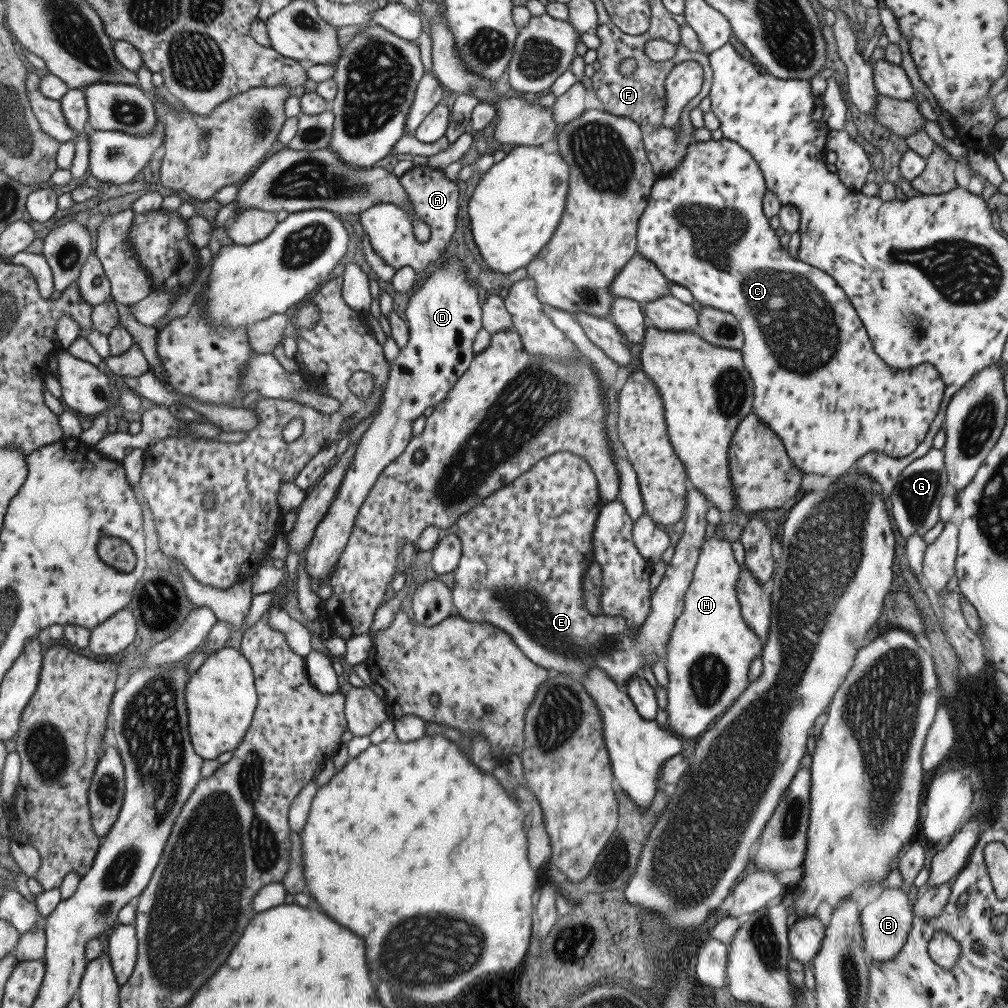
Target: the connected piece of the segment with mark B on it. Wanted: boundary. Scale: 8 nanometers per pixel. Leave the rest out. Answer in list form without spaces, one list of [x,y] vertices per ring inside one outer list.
[[[899,885],[886,888],[873,902],[860,911],[863,926],[864,951],[874,961],[892,960],[906,943],[913,928],[912,894]]]

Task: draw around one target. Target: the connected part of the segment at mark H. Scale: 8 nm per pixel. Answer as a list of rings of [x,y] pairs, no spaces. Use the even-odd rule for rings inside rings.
[[[710,533],[700,549],[692,582],[686,590],[684,610],[678,616],[674,628],[670,630],[668,652],[665,657],[665,667],[669,677],[665,687],[668,699],[666,711],[667,719],[670,720],[670,730],[680,737],[701,736],[716,722],[718,716],[726,713],[726,709],[748,689],[750,666],[763,652],[764,642],[758,638],[758,634],[752,632],[752,628],[748,628],[748,624],[742,618],[738,593],[736,593],[736,582],[740,578],[741,566],[735,559],[731,543],[713,537]]]

